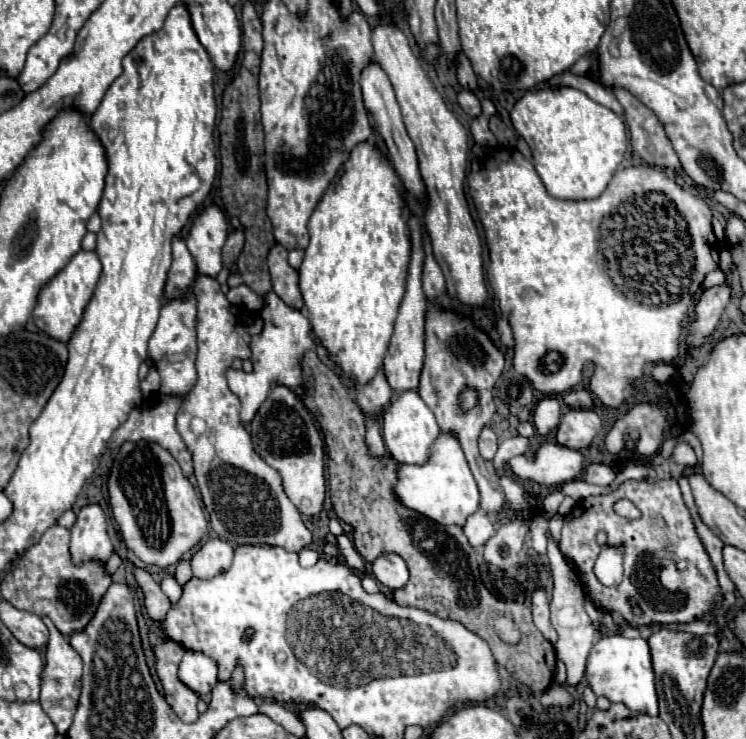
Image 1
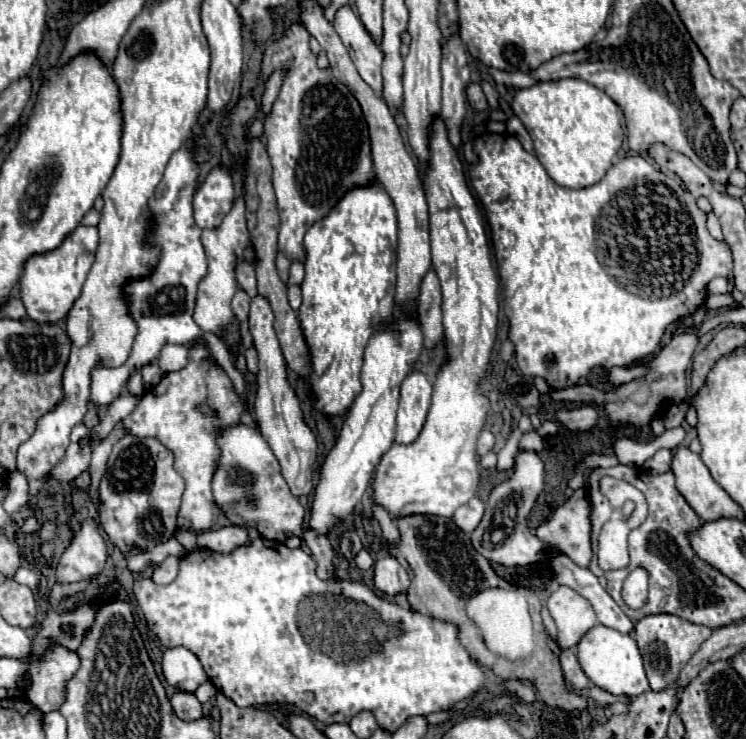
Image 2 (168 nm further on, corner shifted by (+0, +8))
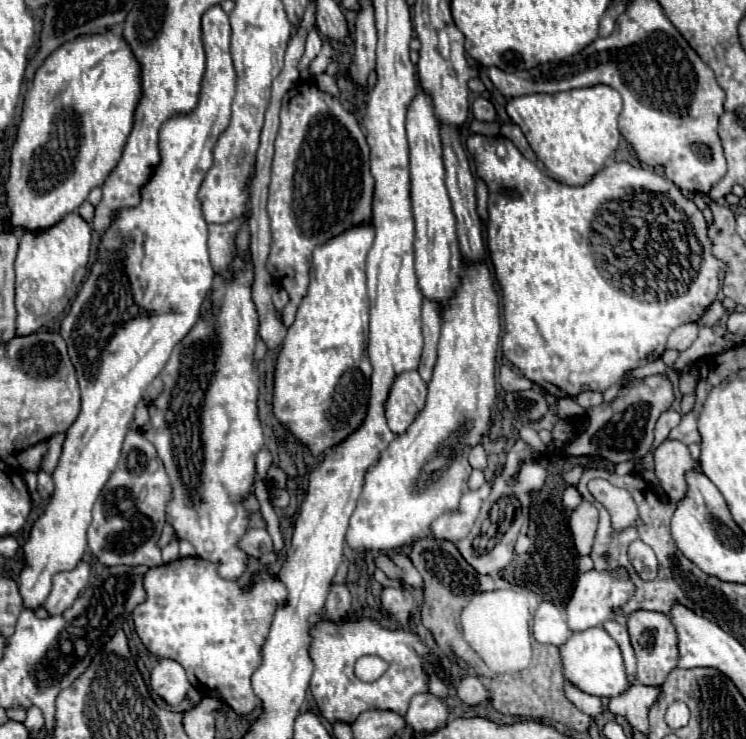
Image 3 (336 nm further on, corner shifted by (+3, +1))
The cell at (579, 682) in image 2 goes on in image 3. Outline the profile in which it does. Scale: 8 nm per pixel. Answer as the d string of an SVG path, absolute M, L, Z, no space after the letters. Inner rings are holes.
M568 679L564 681L564 691L566 691L566 697L584 713L588 715L598 715L602 711L602 699L600 697L594 697L594 695L588 695L584 691L580 691L578 687L574 687Z

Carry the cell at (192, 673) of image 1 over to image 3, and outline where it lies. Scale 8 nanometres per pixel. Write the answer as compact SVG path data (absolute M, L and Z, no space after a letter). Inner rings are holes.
M160 659L152 669L150 683L168 705L180 705L192 689L184 667L174 659Z

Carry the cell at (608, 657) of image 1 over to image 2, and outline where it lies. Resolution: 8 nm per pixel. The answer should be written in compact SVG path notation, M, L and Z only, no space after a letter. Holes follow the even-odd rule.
M599 624L599 626L591 628L587 634L583 634L583 638L577 642L577 658L579 658L583 672L587 674L587 678L593 684L615 696L633 698L633 696L639 696L639 694L651 690L635 640L613 628Z

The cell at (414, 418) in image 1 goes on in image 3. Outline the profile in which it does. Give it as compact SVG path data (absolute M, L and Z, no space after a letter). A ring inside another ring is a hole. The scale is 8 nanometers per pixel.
M408 371L396 377L388 401L386 401L386 419L394 435L402 435L416 415L424 409L426 401L426 383L416 371Z

